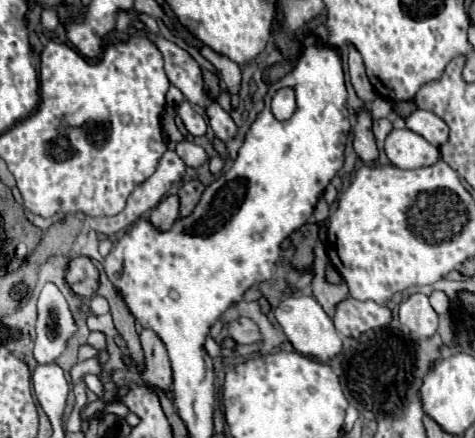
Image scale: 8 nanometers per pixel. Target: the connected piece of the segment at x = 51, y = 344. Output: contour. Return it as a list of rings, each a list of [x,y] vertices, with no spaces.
[[[47,283],[37,303],[37,339],[33,355],[37,363],[53,363],[67,347],[67,341],[75,335],[77,323],[69,311],[63,293],[55,283]]]

